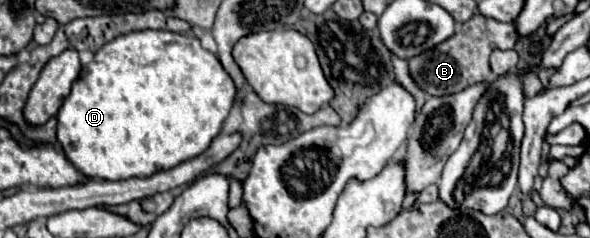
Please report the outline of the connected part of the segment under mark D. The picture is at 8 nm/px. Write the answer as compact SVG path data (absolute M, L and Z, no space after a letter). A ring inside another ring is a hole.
M142 30L142 32L130 32L114 38L112 42L104 44L92 58L90 64L82 68L82 74L72 84L72 92L64 100L62 108L58 110L58 142L66 154L66 158L88 178L102 178L102 180L124 180L124 178L142 178L152 176L154 172L170 170L186 160L192 160L206 152L206 148L212 144L212 140L222 132L222 124L236 100L236 84L230 78L230 74L220 64L218 56L208 52L200 40L194 34L176 34L168 30Z

